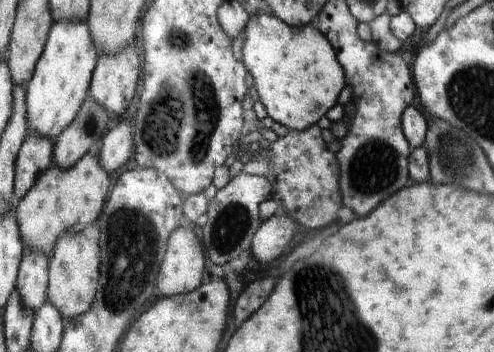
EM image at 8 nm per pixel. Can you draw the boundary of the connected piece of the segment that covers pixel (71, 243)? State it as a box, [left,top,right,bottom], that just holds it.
[47,233,100,319]

